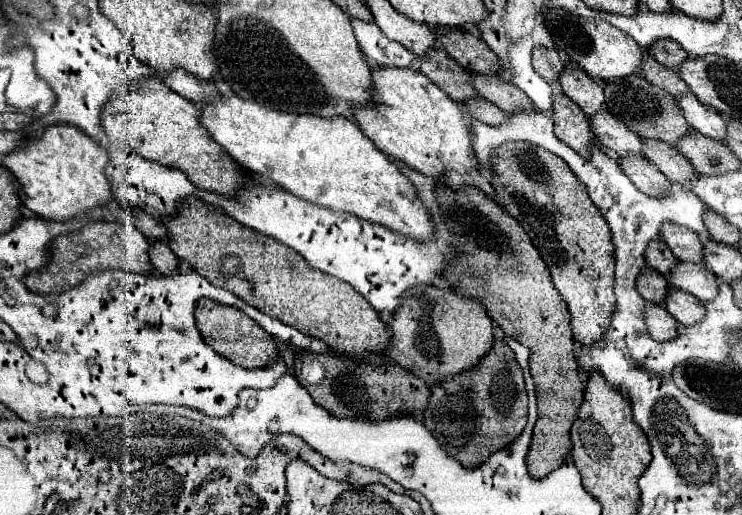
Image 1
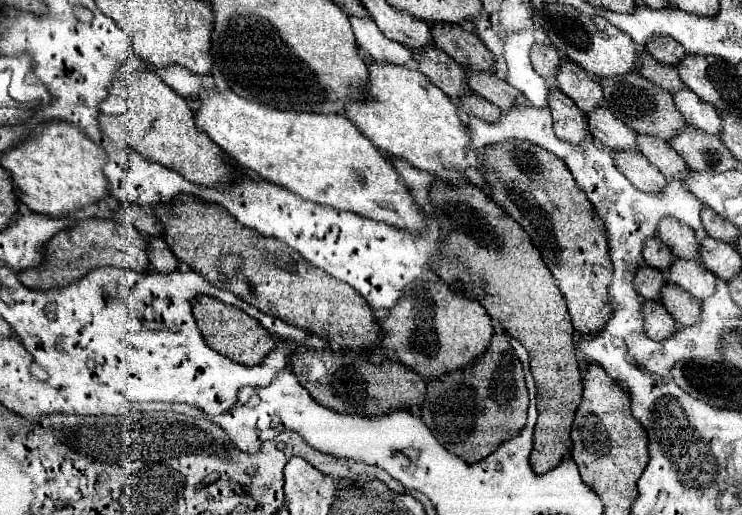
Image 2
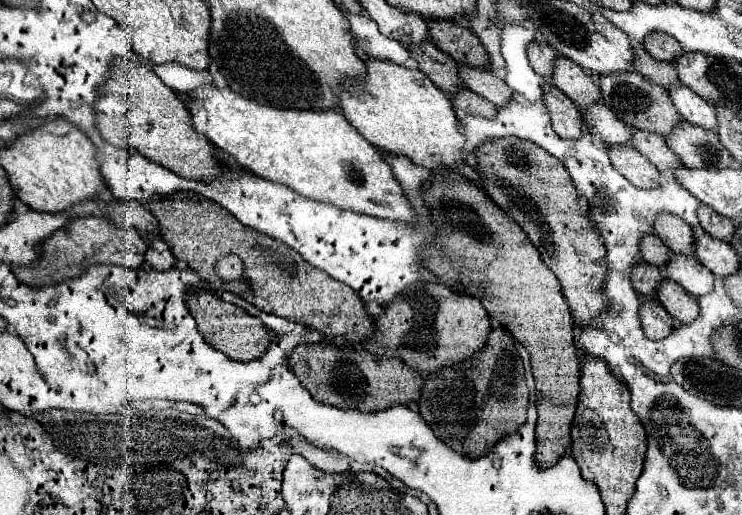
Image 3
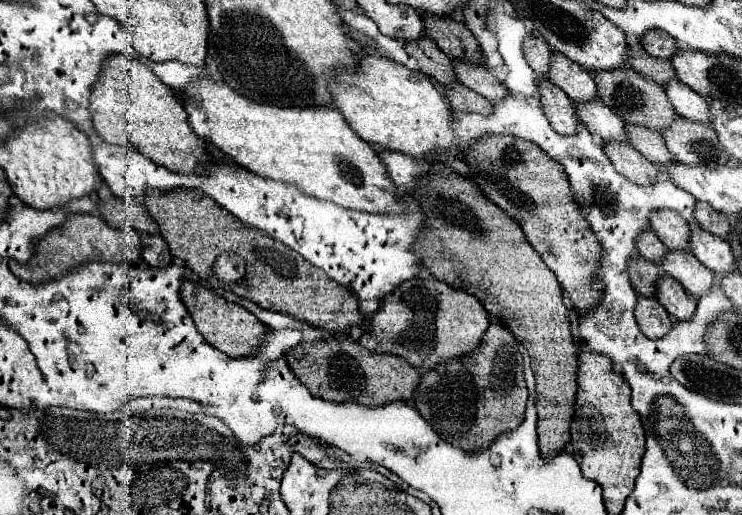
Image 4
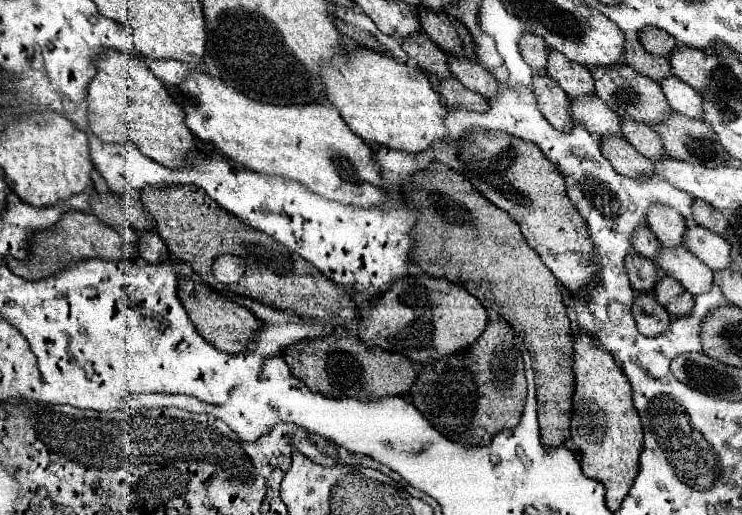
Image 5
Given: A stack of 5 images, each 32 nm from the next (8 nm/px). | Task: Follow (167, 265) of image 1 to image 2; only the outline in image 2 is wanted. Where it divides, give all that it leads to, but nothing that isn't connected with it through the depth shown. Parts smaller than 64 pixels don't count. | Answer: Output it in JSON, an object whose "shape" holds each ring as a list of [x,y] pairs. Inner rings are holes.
{"shape":[[[162,238],[156,240],[156,250],[148,252],[148,260],[158,272],[162,272],[162,270],[170,272],[170,270],[176,270],[176,266],[178,266],[176,256],[172,254],[172,250],[168,248],[168,244]]]}

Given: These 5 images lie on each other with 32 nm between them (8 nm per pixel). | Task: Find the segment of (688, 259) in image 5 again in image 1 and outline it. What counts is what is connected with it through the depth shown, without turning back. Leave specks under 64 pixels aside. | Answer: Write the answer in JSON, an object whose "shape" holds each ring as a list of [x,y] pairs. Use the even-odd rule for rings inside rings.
{"shape":[[[676,262],[676,268],[666,276],[670,286],[676,286],[684,292],[696,296],[702,304],[712,300],[718,294],[718,276],[712,274],[704,264],[684,264]]]}

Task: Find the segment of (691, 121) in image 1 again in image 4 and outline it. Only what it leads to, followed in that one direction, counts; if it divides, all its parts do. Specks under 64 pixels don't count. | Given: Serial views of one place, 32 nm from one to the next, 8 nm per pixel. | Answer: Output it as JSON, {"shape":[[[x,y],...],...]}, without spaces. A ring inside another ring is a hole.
{"shape":[[[678,78],[670,80],[666,86],[666,96],[672,102],[672,106],[676,108],[676,112],[688,120],[694,122],[702,122],[702,124],[710,124],[710,114],[708,114],[708,106],[706,106],[706,98],[696,94],[692,88],[688,88],[686,84],[682,84]]]}

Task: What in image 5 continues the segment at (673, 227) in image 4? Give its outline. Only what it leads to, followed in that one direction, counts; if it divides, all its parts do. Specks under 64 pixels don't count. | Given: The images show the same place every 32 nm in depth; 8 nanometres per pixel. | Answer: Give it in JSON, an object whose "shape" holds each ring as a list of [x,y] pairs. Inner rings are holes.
{"shape":[[[652,204],[648,208],[648,226],[654,232],[654,236],[660,240],[664,246],[680,246],[682,244],[682,234],[686,230],[684,218],[674,210],[664,204]]]}

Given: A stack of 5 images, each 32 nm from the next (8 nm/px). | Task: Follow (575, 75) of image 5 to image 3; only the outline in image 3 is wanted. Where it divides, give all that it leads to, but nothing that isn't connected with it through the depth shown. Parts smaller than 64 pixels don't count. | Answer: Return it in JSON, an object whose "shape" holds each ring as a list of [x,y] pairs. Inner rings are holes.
{"shape":[[[564,56],[556,58],[556,72],[552,72],[552,84],[556,84],[578,108],[590,106],[600,100],[600,88],[596,86],[594,78],[584,72],[584,68]]]}

